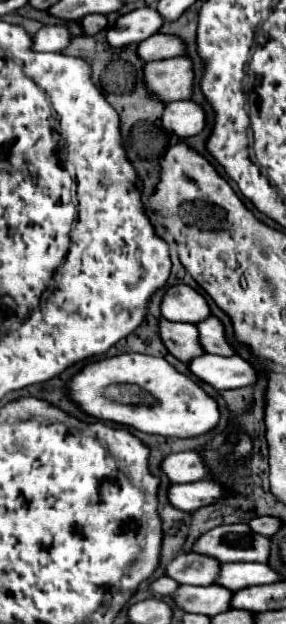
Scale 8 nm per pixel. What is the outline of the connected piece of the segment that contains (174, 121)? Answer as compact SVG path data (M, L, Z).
M194 100L170 102L162 114L162 126L168 134L176 134L180 138L196 136L206 128L206 112Z

